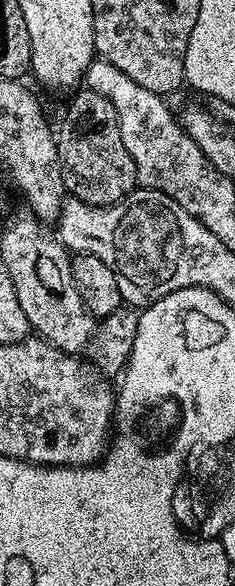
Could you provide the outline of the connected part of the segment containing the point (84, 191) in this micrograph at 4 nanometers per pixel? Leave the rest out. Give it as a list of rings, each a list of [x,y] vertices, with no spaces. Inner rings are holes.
[[[86,87],[80,88],[75,95],[63,113],[59,129],[57,125],[63,188],[70,196],[90,205],[112,205],[137,188],[139,176],[133,155],[129,155],[121,139],[121,127],[113,103],[109,103],[105,95]]]

